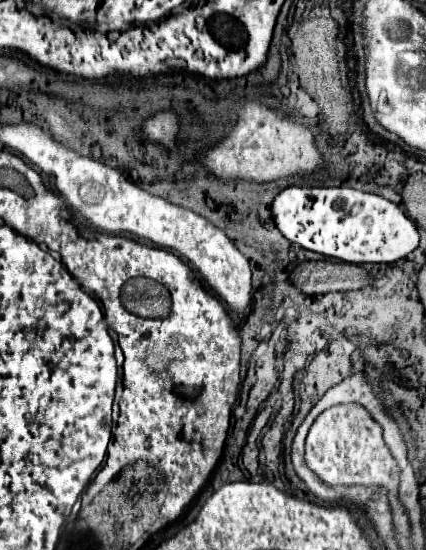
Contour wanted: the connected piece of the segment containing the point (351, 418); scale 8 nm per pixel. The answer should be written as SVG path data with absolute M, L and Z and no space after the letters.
M335 405L315 419L315 423L309 429L307 443L305 443L305 463L325 485L333 485L333 487L335 485L379 485L379 487L385 487L389 491L389 503L391 503L391 509L395 515L395 523L399 527L403 523L403 529L405 529L407 519L397 501L399 467L395 465L395 459L391 457L391 453L381 437L381 427L371 419L371 415L361 405Z

